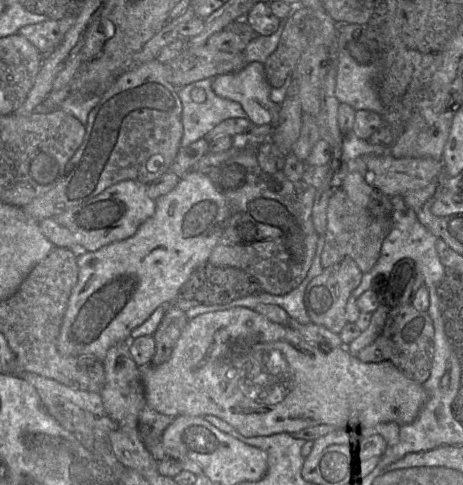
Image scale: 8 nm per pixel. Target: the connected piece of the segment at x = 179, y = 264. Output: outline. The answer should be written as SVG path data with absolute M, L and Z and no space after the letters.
M193 170L188 171L180 178L178 184L171 191L160 196L155 201L156 208L154 214L140 225L132 237L108 244L97 251L79 251L77 253L78 279L69 297L58 339L58 349L62 354L66 356L95 355L96 358L103 362L108 350L118 343L129 343L131 332L143 324L159 306L170 305L181 286L189 279L191 273L199 265L207 262L211 251L222 234L224 223L229 216L225 200L217 191L207 174Z

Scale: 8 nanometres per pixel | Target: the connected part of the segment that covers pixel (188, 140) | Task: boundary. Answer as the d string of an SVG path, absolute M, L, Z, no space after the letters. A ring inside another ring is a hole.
M212 78L198 80L176 89L181 102L183 128L180 148L185 148L198 139L204 138L211 129L228 118L244 117L244 111L238 103L215 94L212 89ZM194 88L204 90L203 102L192 101L190 93Z

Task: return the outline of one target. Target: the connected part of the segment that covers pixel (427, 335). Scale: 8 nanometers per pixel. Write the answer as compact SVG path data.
M412 303L389 311L381 334L354 357L363 363L391 362L407 378L423 385L429 378L434 357L435 330L427 312L416 310Z

